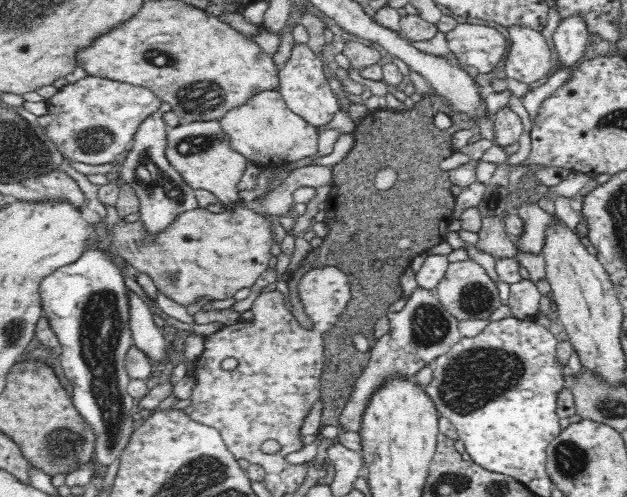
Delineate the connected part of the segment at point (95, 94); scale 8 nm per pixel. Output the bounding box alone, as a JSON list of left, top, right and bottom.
[46,75,163,165]

